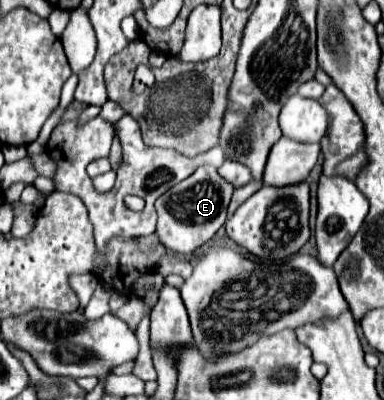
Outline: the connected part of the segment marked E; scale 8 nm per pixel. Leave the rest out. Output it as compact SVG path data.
M200 166L192 176L166 190L154 204L158 214L156 236L158 240L178 254L192 254L206 244L226 222L226 210L234 188L226 182L216 168Z

